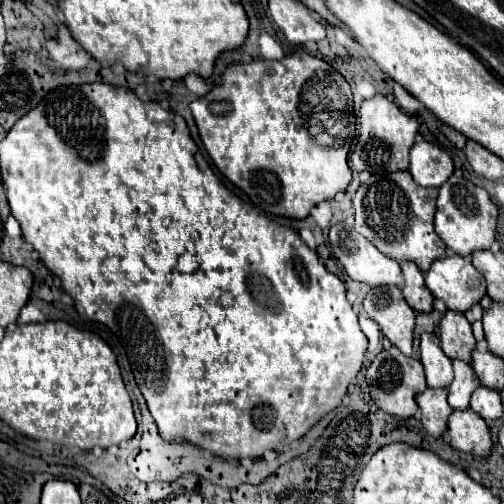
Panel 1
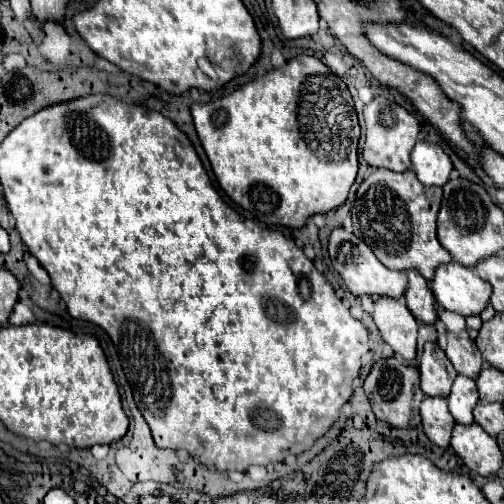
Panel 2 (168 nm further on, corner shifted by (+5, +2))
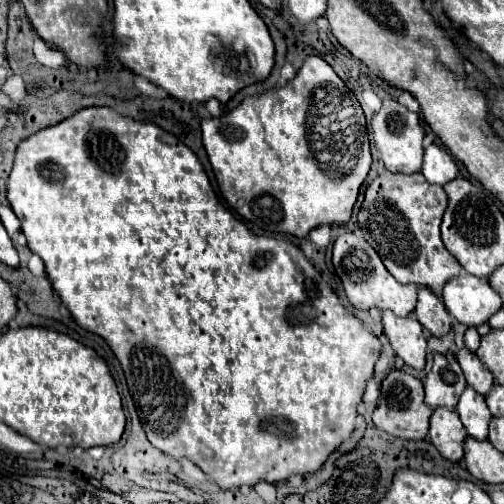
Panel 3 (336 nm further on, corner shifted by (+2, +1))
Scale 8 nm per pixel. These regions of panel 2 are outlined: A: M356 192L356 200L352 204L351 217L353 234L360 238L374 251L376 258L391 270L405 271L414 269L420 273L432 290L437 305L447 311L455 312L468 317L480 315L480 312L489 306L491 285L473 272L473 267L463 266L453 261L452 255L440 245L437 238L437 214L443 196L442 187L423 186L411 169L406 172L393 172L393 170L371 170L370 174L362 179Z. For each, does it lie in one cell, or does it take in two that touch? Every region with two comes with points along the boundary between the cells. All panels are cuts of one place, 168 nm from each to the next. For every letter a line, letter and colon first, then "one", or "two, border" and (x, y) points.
A: two, border (452, 261), (441, 263), (434, 270), (429, 283)

